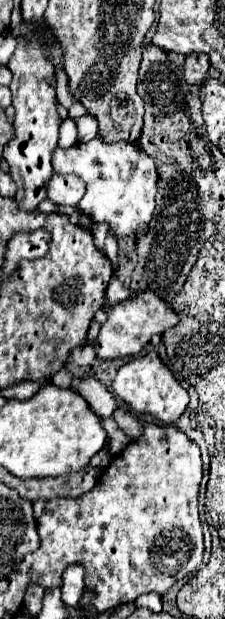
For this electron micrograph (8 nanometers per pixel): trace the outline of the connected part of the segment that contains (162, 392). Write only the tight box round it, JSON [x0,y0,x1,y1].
[112,352,188,424]

